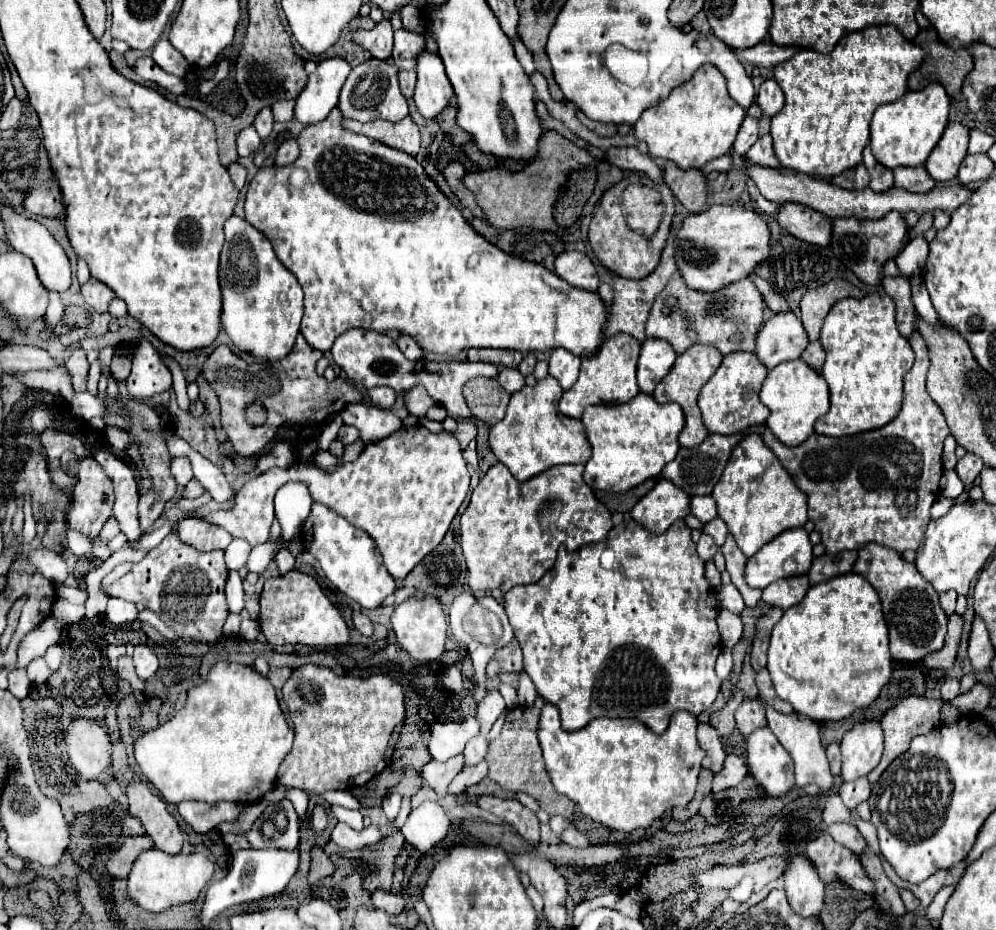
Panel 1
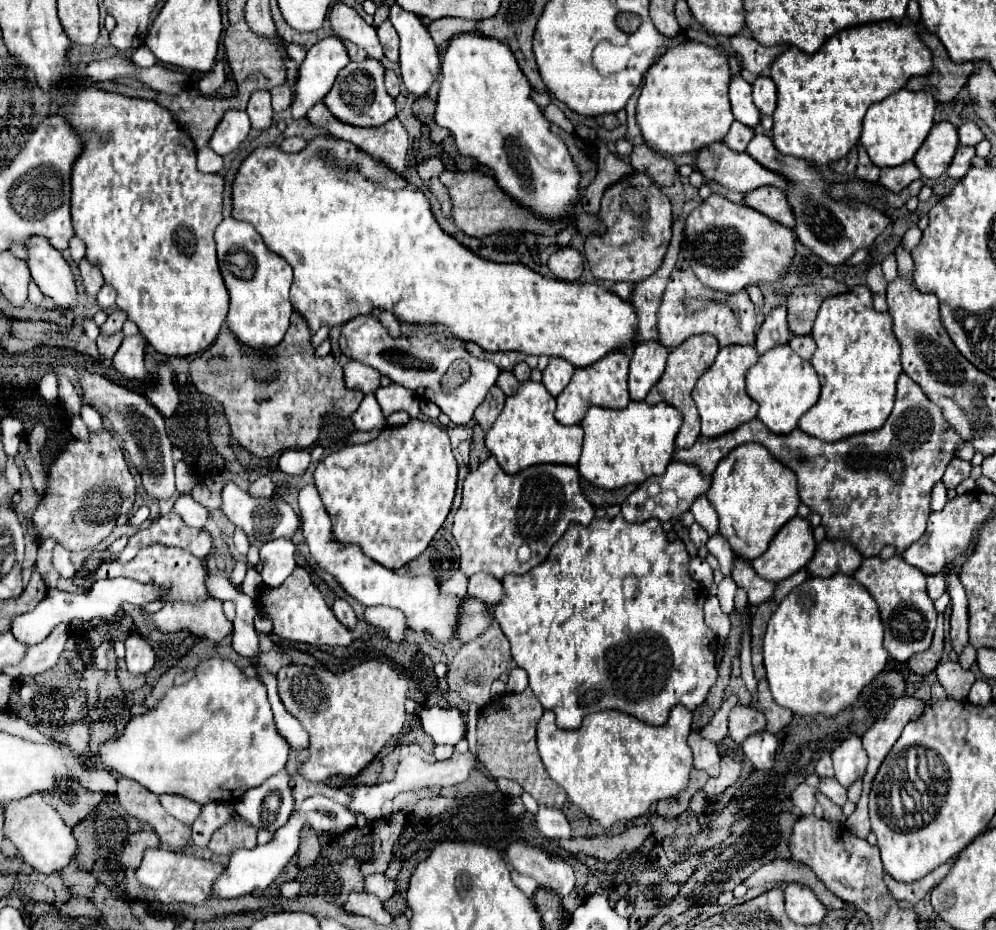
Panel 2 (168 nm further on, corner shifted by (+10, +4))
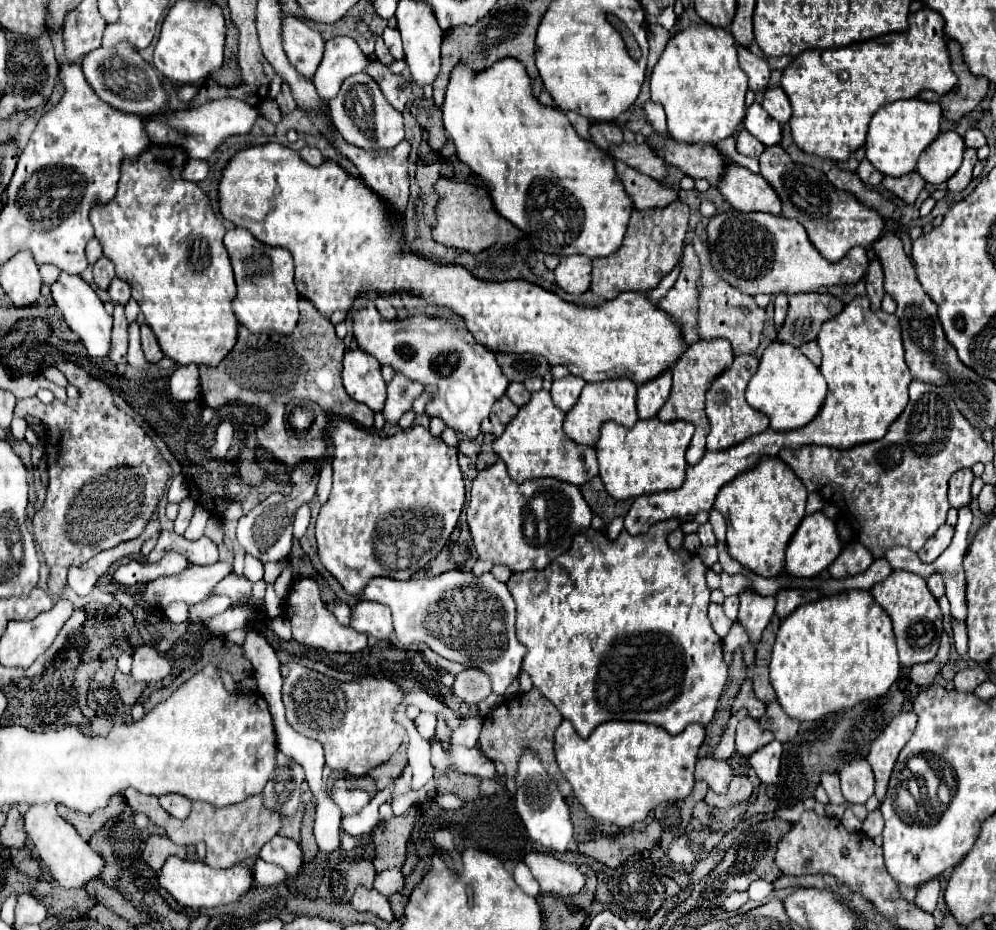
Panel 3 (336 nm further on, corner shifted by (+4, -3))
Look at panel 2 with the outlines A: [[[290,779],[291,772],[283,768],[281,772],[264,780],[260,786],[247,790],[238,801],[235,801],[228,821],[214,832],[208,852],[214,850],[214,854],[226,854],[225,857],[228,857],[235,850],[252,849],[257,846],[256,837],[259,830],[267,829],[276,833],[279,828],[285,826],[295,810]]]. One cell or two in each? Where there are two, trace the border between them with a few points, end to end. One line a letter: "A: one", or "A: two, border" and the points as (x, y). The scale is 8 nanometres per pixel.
A: two, border (233, 807), (236, 812), (258, 831)

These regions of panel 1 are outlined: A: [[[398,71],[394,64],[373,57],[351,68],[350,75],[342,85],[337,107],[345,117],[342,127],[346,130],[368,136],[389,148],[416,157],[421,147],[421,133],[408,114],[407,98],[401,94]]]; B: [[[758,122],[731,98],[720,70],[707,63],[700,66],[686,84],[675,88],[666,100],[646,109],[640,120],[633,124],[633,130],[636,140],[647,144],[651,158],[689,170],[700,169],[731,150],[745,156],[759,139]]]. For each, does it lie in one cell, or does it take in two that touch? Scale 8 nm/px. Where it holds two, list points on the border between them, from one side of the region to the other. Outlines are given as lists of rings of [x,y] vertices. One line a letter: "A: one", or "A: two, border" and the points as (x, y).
A: two, border (408, 116), (406, 115), (398, 121), (377, 118), (363, 122), (349, 117), (345, 118)
B: two, border (747, 115), (737, 129), (732, 145), (733, 149)

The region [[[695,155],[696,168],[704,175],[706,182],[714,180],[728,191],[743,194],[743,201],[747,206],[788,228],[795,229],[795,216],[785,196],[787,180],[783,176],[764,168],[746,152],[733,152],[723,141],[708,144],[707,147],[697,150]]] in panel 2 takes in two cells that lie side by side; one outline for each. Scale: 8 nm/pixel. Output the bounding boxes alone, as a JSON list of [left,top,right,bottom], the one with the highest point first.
[[695,141,787,194],[743,186,795,229]]

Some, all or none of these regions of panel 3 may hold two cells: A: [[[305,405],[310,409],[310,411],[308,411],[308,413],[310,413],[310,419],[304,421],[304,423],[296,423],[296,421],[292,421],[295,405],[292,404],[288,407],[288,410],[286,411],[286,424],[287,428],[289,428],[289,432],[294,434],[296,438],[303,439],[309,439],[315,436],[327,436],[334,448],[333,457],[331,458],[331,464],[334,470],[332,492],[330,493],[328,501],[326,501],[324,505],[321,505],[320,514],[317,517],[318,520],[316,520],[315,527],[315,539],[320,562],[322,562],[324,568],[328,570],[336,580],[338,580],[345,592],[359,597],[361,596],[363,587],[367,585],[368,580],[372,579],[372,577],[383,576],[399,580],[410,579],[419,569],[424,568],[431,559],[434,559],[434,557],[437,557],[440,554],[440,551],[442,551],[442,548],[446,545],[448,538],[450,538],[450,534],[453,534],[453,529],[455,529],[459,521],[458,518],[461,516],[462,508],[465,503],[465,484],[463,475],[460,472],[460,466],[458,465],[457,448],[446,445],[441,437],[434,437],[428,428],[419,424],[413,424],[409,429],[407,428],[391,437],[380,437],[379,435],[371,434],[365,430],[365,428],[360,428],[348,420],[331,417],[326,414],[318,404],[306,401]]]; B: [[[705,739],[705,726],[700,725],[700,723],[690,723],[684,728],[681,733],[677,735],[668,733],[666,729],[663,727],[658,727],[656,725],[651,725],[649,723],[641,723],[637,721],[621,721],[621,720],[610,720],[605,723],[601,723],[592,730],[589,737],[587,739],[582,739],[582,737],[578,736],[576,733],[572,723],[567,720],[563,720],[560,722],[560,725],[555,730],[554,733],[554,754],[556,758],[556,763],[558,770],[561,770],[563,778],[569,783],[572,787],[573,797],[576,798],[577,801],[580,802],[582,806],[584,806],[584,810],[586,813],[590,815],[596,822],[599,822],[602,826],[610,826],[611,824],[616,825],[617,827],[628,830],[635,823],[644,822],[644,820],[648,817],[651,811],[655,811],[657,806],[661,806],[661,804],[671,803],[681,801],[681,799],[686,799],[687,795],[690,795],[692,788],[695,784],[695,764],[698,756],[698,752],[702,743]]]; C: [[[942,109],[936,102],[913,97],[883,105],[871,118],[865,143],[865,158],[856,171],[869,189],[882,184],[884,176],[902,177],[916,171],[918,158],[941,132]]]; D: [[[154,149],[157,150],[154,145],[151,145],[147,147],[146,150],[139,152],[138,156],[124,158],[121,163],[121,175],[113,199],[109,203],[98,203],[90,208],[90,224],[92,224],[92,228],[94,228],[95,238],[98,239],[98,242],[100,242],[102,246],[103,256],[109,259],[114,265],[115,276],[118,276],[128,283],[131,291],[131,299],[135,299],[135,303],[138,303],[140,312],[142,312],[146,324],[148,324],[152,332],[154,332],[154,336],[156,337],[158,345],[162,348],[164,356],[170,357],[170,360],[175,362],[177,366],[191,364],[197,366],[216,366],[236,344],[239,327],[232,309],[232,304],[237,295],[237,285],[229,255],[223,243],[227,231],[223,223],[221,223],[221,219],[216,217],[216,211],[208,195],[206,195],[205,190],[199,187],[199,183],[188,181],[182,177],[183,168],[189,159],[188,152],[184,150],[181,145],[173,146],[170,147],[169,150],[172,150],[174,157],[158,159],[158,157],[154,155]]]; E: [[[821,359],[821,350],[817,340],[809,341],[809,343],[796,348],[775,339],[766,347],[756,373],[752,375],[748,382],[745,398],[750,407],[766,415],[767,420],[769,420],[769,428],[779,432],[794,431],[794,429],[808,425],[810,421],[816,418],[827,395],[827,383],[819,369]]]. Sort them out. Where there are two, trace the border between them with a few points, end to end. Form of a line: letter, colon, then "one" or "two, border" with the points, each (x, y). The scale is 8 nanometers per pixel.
A: one
B: one
C: two, border (864, 158), (875, 168), (885, 175)
D: one
E: two, border (798, 348), (808, 357), (818, 366)

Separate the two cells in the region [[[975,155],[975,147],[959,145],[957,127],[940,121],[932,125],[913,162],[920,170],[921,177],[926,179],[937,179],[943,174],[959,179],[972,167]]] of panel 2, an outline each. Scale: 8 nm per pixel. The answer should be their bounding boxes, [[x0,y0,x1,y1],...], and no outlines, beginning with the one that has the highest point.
[[913,121,959,179],[945,145,975,179]]

